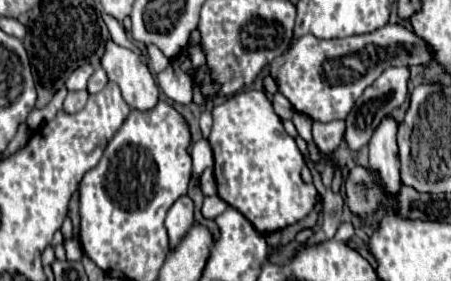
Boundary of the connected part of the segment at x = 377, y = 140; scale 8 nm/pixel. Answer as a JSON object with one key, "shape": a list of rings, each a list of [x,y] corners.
{"shape":[[[385,117],[369,141],[369,165],[375,173],[379,173],[381,185],[389,195],[397,195],[401,189],[395,135],[397,135],[395,121]]]}

